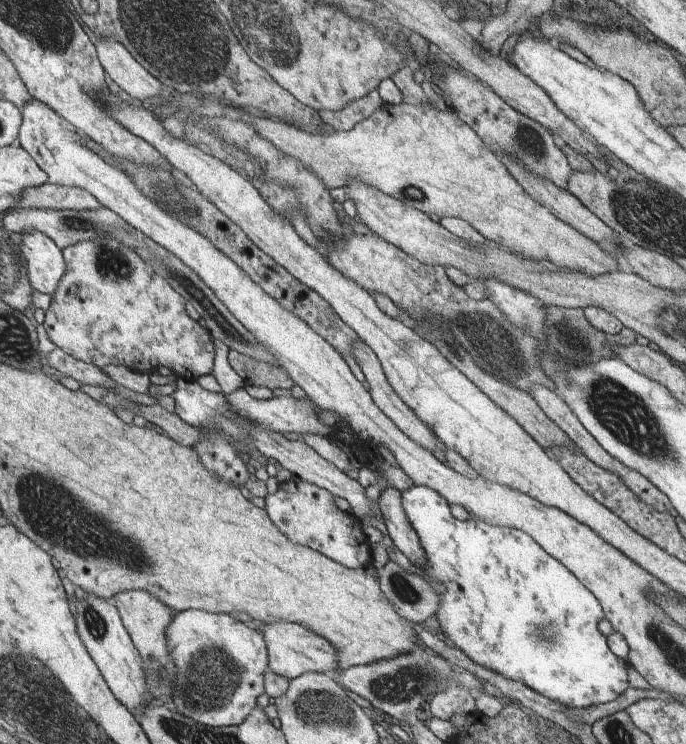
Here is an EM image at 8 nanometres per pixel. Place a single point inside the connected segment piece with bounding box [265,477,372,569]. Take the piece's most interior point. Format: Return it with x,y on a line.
307,514

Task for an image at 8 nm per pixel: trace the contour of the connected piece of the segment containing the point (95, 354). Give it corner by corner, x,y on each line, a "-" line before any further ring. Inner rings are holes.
95,238
94,240
79,242
62,249
63,257
66,261
66,271
59,280
59,286
51,294
52,300
45,312
45,329
50,340
61,348
66,354
84,361
92,363
102,368
106,365
124,365
134,372
150,374
159,366
167,366
178,377
189,381
196,381
200,376
206,376
212,372
212,364
214,364
214,346
212,346
212,338
208,334
209,330
204,330
198,322
194,322
188,314
186,314
186,302
184,297
180,296
164,278
154,272
154,269
142,260
140,256
134,252
129,246
118,242
113,238

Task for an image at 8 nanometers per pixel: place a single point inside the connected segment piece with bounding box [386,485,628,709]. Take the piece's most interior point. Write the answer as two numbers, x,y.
507,603

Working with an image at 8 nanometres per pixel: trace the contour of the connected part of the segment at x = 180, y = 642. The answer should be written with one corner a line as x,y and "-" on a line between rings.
198,609
175,612
167,626
167,648
177,671
174,676
173,707
195,723
207,727
229,728
239,725
258,706
256,698
265,692
265,676
270,671
267,636
254,623
244,623
228,613
209,613

